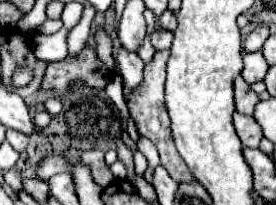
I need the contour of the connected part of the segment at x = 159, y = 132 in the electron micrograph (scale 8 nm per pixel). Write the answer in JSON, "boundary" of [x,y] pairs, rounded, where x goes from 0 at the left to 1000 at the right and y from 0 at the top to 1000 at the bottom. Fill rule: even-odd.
{"boundary":[[[562,249],[554,288],[540,307],[525,307],[518,395],[453,483],[460,483],[460,522],[467,522],[467,551],[489,590],[489,620],[504,639],[504,659],[518,659],[518,668],[533,668],[562,698],[562,717],[583,756],[583,805],[612,834],[612,854],[634,883],[692,893],[692,883],[707,883],[707,863],[685,834],[685,815],[670,815],[656,756],[634,727],[634,698],[627,698],[627,668],[620,668],[620,639],[612,639],[612,571],[605,571],[605,541],[598,541],[591,405],[598,405],[598,307],[605,307],[605,288],[612,288],[612,249]]]}

